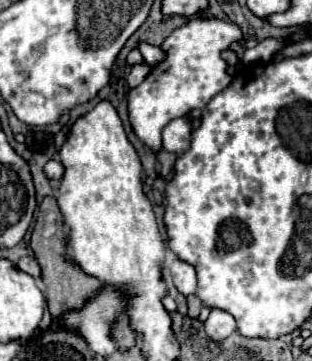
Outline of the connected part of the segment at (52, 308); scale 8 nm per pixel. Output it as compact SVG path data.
M45 197L43 203L39 205L39 215L37 215L37 223L35 229L31 233L31 249L35 253L35 259L41 267L41 281L45 287L45 297L49 303L49 313L55 319L59 319L65 311L71 309L81 309L87 301L91 301L99 291L101 285L99 281L95 281L93 277L83 277L83 273L79 273L79 267L73 265L67 257L65 257L65 231L63 231L63 215L57 207L57 201L53 197Z

